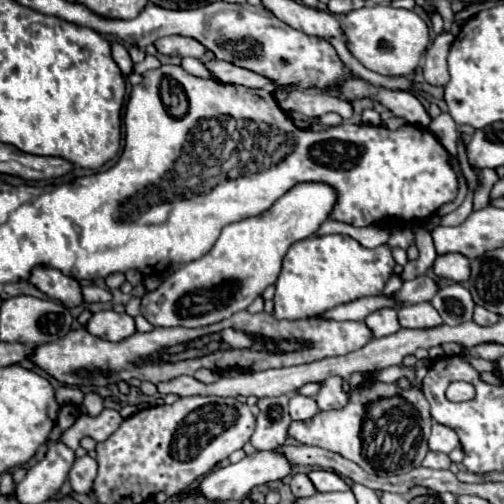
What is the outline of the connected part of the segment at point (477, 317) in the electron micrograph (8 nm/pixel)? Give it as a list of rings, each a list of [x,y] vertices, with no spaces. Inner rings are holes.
[[[477,306],[477,308],[475,308],[475,314],[473,314],[473,320],[475,320],[479,326],[491,326],[491,324],[495,324],[495,322],[499,320],[499,316],[497,316],[495,312],[489,312],[489,310],[483,308],[483,306]]]

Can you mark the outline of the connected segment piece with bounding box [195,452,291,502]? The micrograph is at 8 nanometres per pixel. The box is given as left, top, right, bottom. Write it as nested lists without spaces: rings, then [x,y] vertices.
[[[255,452],[251,456],[245,456],[237,464],[227,464],[227,466],[217,466],[209,474],[203,476],[203,480],[195,486],[195,494],[213,500],[213,502],[227,502],[227,500],[241,500],[245,498],[255,486],[285,478],[291,474],[291,464],[275,454],[275,452]]]

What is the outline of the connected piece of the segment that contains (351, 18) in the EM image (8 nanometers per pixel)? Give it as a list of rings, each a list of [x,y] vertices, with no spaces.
[[[365,6],[353,10],[341,18],[341,26],[347,38],[347,48],[351,54],[369,70],[383,76],[407,76],[411,74],[429,44],[427,24],[413,12],[393,6]]]

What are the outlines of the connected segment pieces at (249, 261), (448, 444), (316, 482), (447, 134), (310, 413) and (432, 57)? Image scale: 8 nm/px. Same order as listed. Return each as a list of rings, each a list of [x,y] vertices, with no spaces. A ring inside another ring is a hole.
[[[301,182],[285,192],[265,214],[241,222],[227,224],[217,238],[213,250],[173,272],[155,292],[143,296],[141,314],[153,326],[185,326],[199,328],[231,318],[263,294],[269,284],[275,284],[281,272],[281,262],[291,244],[313,236],[319,226],[331,216],[337,202],[333,186],[323,182]]]
[[[433,422],[433,430],[429,436],[429,448],[433,452],[445,452],[449,454],[453,448],[459,446],[459,436],[453,428],[447,428],[439,422]]]
[[[313,470],[307,474],[313,482],[313,486],[319,492],[337,492],[337,490],[349,490],[349,486],[345,484],[345,480],[329,470]]]
[[[441,112],[431,124],[429,124],[429,130],[433,132],[433,136],[445,146],[445,150],[449,154],[457,154],[457,124],[455,120],[447,114],[447,112]]]
[[[291,394],[289,398],[289,414],[293,420],[307,420],[313,418],[319,412],[319,406],[315,406],[315,400],[303,394]]]
[[[443,32],[435,38],[431,48],[425,52],[423,76],[431,86],[445,86],[449,82],[447,54],[449,54],[453,40],[455,40],[455,36],[451,32]]]

